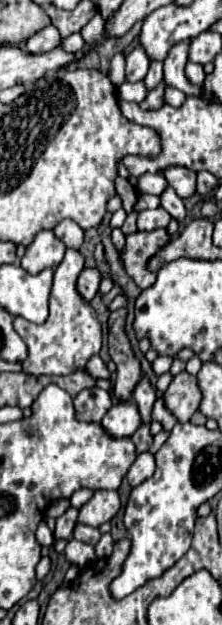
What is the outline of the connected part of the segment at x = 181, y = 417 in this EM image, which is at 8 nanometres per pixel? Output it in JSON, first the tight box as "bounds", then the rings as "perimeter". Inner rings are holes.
{"bounds":[162,371,202,423],"perimeter":[[[186,371],[178,373],[172,383],[168,385],[168,389],[162,395],[166,409],[178,419],[178,423],[186,423],[190,421],[190,417],[194,415],[194,411],[200,405],[202,393],[198,389],[196,377],[188,375]]]}

